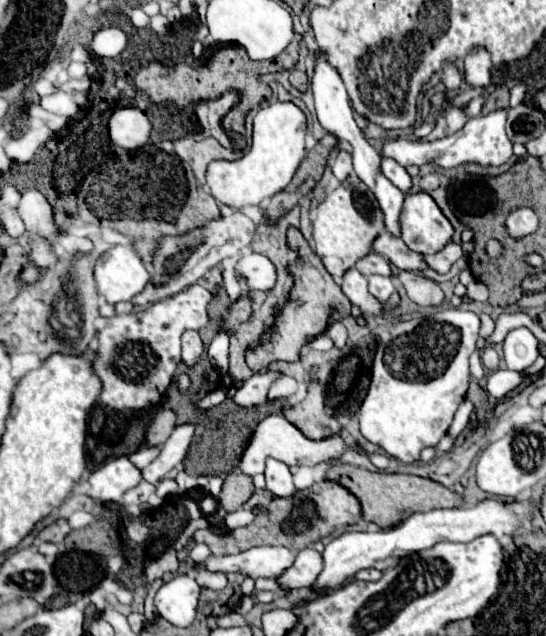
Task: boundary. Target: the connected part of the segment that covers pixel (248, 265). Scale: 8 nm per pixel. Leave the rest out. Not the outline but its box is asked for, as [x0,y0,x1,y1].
[234,252,276,290]

